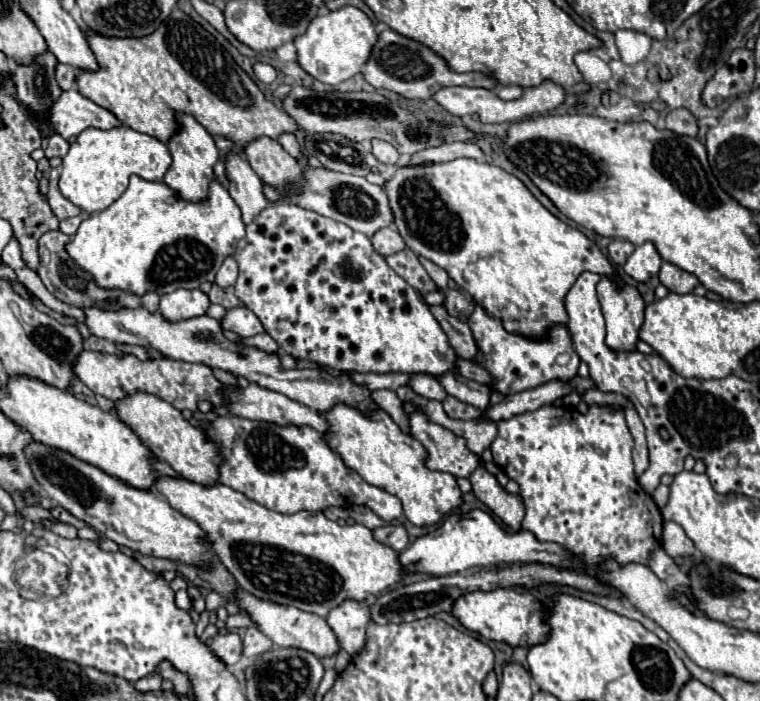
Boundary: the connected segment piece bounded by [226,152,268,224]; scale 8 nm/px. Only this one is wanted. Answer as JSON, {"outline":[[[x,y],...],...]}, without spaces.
{"outline":[[[230,152],[226,162],[226,174],[230,180],[230,196],[240,206],[244,224],[254,222],[254,218],[268,206],[268,200],[264,196],[262,180],[256,172],[252,172],[246,158]]]}

